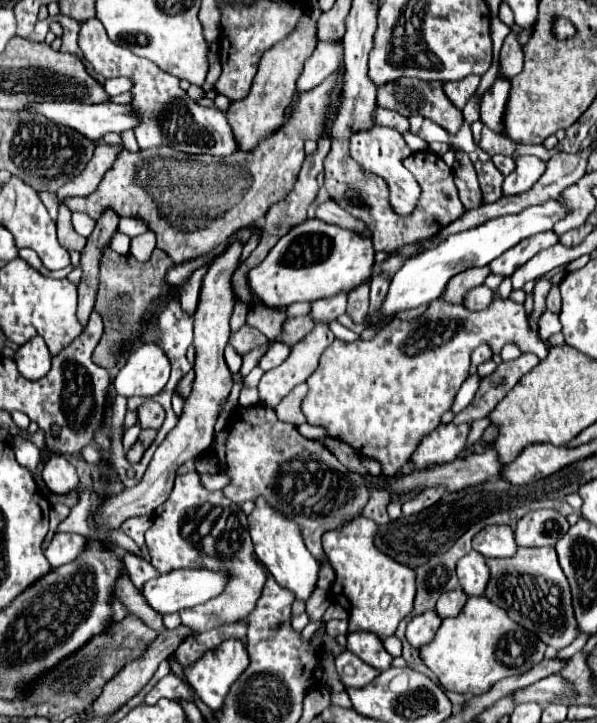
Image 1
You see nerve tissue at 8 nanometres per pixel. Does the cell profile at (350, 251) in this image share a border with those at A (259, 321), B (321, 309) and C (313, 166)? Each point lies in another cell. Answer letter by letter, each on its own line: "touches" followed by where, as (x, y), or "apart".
A: touches (270, 307)
B: touches (331, 295)
C: touches (263, 258)

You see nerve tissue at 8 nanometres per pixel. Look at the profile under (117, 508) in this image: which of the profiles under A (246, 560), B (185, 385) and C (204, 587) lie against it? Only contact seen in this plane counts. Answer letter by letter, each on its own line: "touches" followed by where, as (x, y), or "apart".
A: touches (167, 498)
B: touches (192, 383)
C: apart

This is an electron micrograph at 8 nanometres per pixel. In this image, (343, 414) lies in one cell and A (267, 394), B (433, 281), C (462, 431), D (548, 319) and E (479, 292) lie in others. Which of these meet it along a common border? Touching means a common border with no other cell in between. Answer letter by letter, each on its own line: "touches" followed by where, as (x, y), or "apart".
A: touches (318, 359)
B: touches (433, 300)
C: touches (422, 439)
D: touches (539, 336)
E: touches (480, 309)

